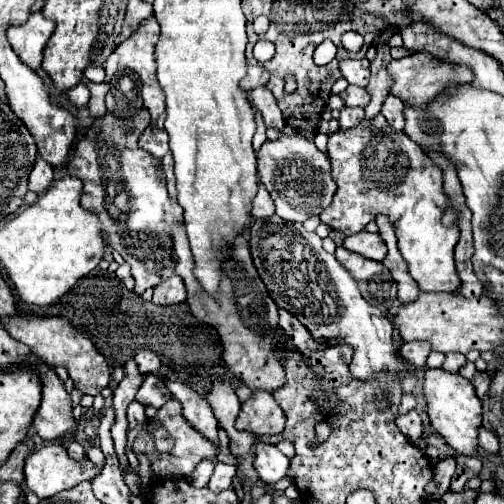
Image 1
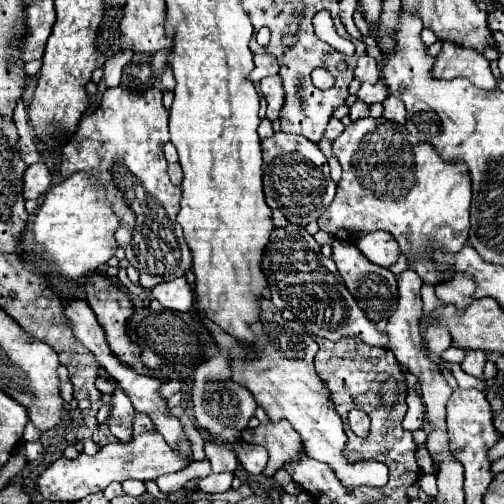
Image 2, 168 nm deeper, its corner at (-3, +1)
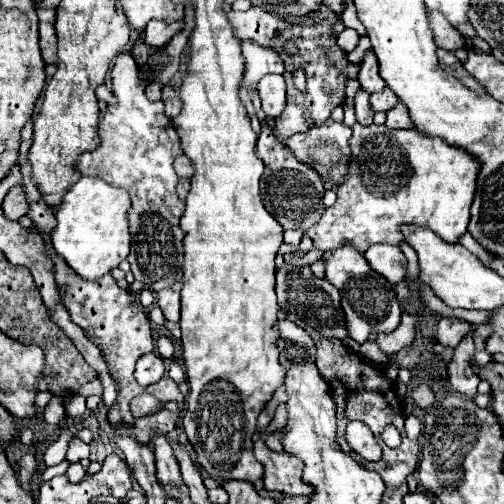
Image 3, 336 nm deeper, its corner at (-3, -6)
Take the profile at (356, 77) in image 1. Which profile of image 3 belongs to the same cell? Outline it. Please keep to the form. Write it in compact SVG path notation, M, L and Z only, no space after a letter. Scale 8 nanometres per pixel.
M373 52L365 54L365 58L363 58L363 62L361 62L359 84L361 84L361 88L367 90L367 92L379 92L379 90L385 88L383 78L379 76L379 64L377 64Z

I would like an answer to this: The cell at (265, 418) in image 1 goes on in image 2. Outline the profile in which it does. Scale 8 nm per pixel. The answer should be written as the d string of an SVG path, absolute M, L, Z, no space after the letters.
M279 421L277 425L259 425L257 429L245 429L243 441L263 445L267 449L269 463L267 469L263 469L265 477L273 477L287 463L299 461L299 453L303 449L299 433L295 433L295 429L287 425L287 421Z

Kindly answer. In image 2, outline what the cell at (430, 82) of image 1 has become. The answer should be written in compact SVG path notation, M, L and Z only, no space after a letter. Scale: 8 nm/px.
M455 43L443 45L443 51L435 59L433 75L437 79L467 77L475 87L497 89L497 79L493 77L485 55L475 53L473 49L463 49Z

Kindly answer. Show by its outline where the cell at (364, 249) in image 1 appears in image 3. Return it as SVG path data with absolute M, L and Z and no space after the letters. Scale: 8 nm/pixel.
M373 244L367 252L365 252L365 260L369 262L369 266L379 272L381 276L385 276L391 284L397 284L405 278L405 268L407 268L407 260L401 252L399 246L391 246L391 244Z

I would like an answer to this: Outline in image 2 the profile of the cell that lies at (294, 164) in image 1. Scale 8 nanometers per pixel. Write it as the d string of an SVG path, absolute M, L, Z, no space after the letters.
M273 133L261 141L263 147L263 189L267 205L279 209L291 223L307 225L317 221L335 197L335 181L329 177L329 165L319 147L303 135Z

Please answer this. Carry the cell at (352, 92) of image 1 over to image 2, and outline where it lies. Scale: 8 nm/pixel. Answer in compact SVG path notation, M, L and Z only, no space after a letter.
M381 81L375 83L375 85L363 83L361 89L359 89L359 93L357 93L357 97L359 97L361 101L369 103L369 105L373 105L373 103L383 103L383 99L385 99L387 95L389 95L389 91L387 91L387 87L385 87Z

